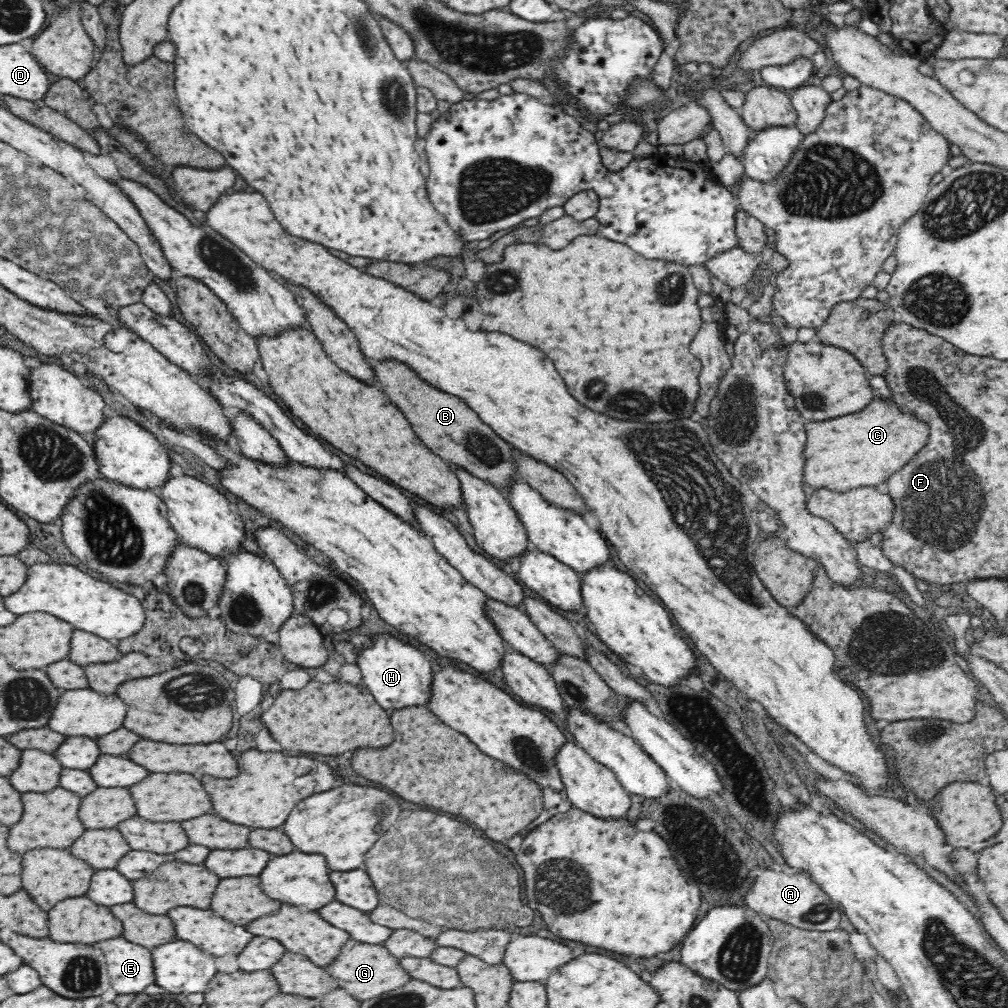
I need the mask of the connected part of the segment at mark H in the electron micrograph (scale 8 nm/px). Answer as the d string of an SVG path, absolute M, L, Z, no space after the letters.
M380 633L372 637L370 648L361 648L357 665L360 667L364 684L372 690L374 698L382 708L406 708L422 706L431 697L431 680L433 671L430 662L408 644L390 633Z

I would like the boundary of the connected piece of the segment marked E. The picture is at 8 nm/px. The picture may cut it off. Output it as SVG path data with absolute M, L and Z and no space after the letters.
M124 938L104 940L94 944L102 948L108 962L112 986L118 994L140 994L146 986L154 984L152 954L148 948L132 944Z

